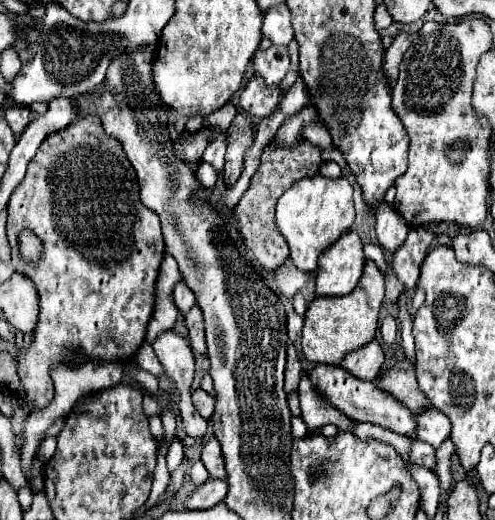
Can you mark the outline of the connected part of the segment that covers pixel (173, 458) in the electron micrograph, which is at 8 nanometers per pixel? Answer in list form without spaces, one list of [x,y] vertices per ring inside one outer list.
[[[176,438],[176,440],[170,444],[168,456],[166,456],[166,460],[168,460],[168,470],[174,472],[174,470],[178,468],[178,464],[182,462],[182,458],[184,458],[184,446],[182,446],[182,440]]]

